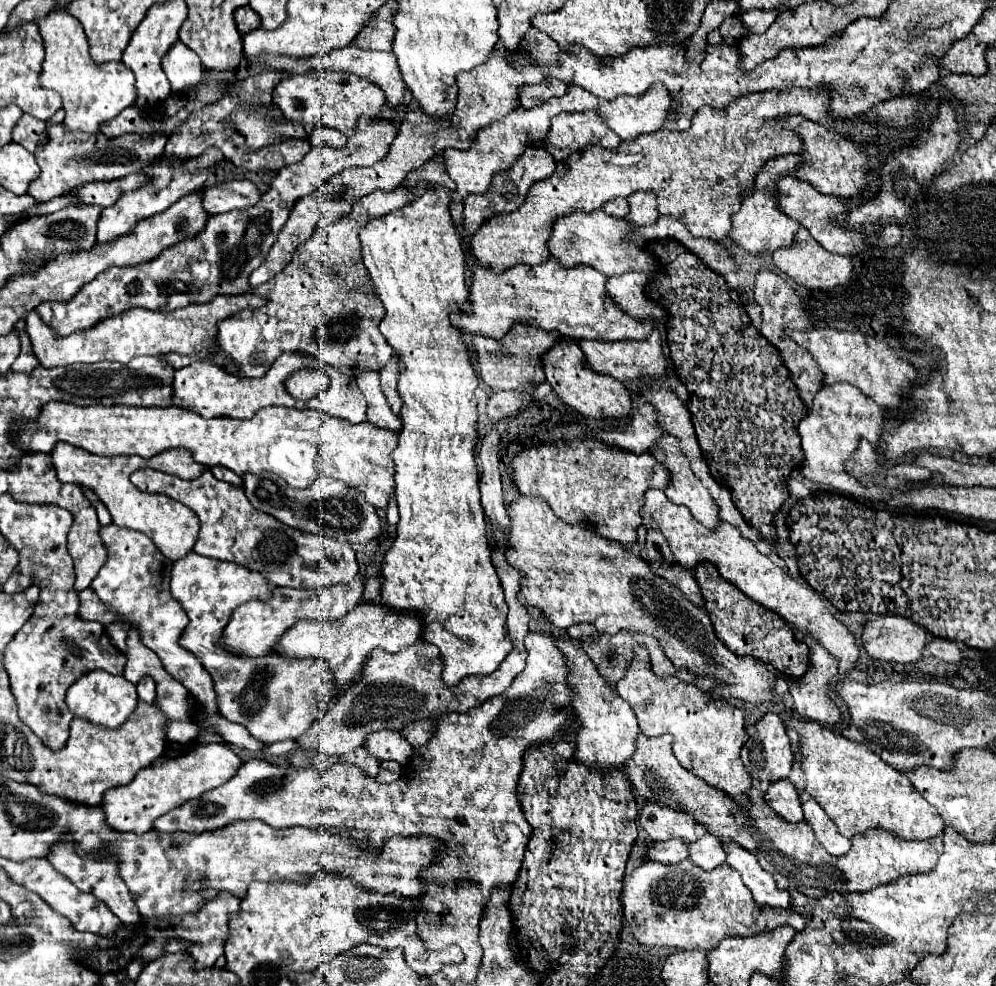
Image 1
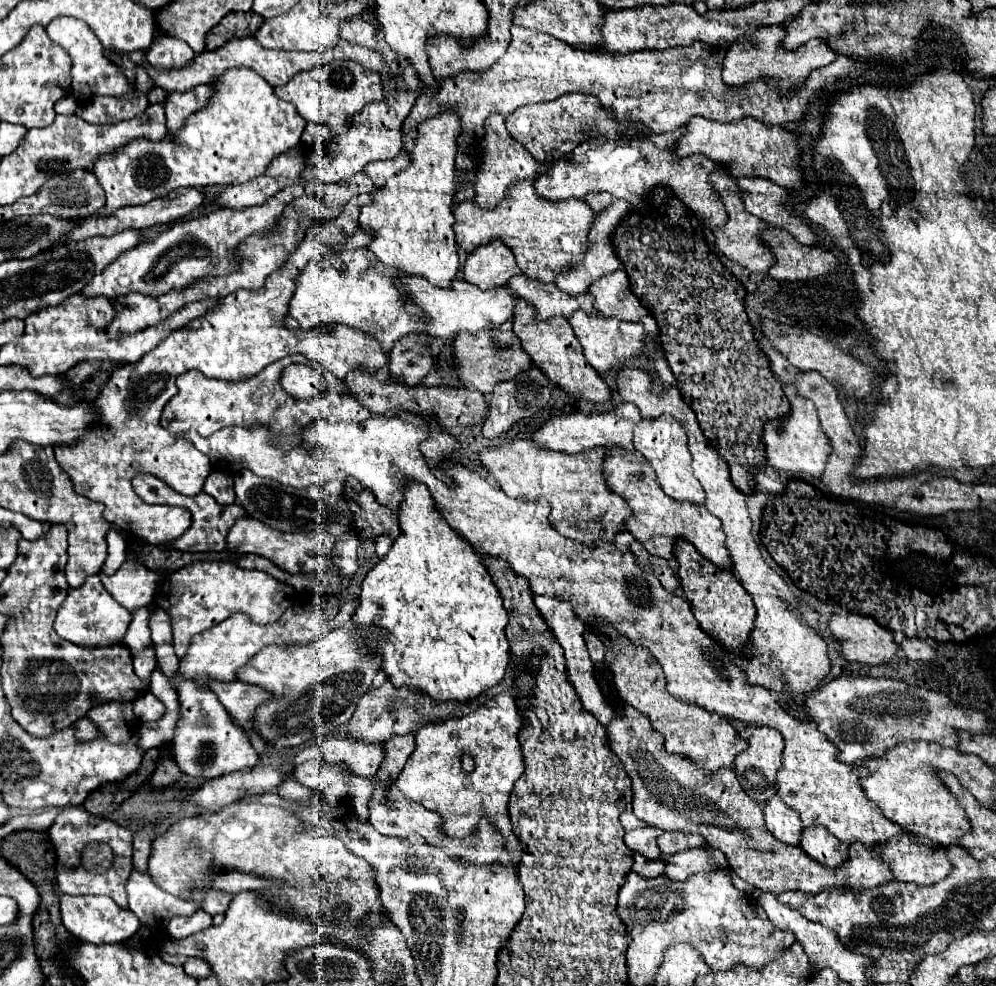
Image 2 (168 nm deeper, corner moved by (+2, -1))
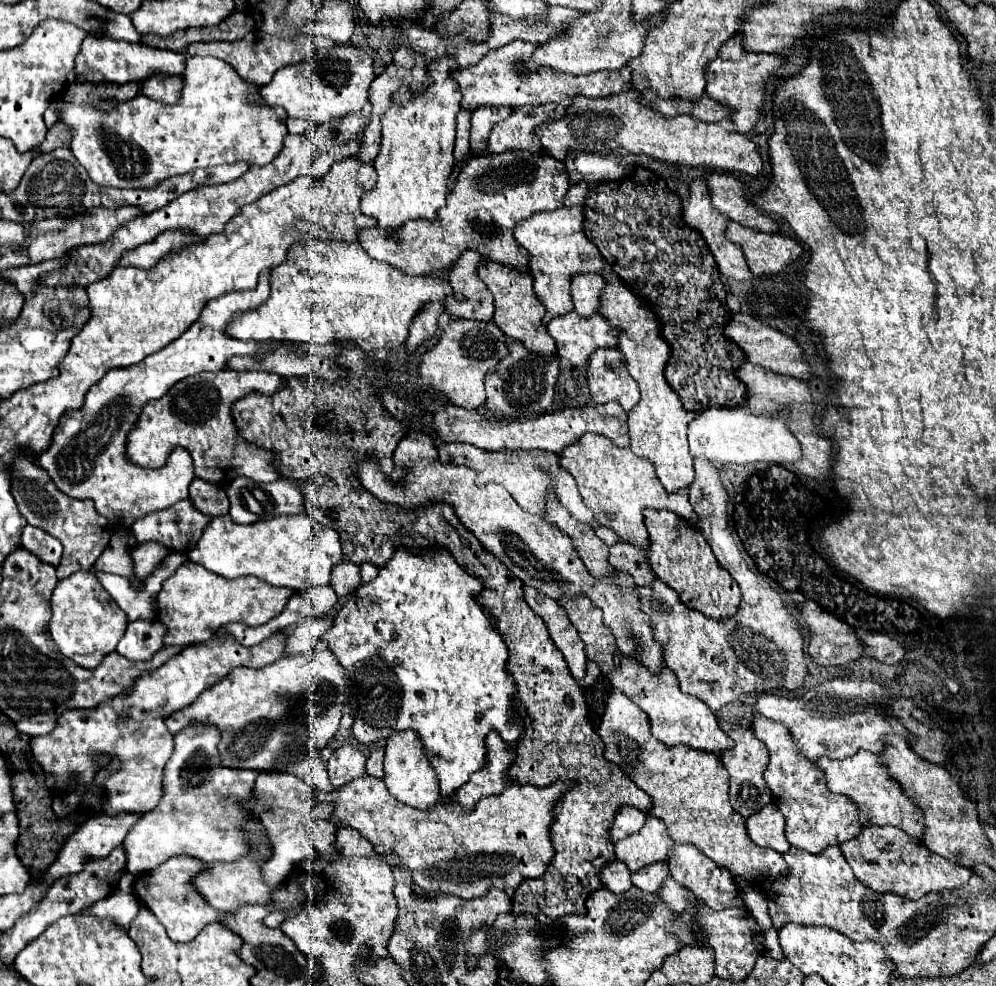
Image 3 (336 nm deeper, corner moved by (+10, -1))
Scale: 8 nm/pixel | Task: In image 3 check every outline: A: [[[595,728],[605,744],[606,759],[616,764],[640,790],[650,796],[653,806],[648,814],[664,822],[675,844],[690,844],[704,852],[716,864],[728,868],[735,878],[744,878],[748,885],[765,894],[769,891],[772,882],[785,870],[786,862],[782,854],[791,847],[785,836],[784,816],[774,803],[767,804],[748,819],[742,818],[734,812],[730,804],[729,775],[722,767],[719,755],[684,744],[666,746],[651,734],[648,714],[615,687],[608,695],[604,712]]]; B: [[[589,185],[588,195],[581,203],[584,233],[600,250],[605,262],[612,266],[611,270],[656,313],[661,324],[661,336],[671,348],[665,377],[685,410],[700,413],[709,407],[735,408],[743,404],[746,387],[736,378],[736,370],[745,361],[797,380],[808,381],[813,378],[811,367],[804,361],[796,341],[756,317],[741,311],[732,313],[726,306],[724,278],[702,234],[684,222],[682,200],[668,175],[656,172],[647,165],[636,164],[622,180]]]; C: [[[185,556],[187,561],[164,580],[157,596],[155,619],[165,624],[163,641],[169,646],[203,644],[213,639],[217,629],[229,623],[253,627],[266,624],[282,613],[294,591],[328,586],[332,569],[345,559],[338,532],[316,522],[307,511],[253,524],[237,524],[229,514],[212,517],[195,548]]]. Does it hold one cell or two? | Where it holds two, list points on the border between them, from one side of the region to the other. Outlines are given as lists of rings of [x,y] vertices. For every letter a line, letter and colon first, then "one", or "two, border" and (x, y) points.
A: two, border (746, 819), (745, 829), (749, 839), (760, 847), (771, 847), (781, 854)
B: two, border (732, 313), (723, 327), (723, 333), (741, 349), (745, 360)
C: two, border (187, 561), (199, 563), (225, 577), (255, 575), (272, 585), (294, 590)

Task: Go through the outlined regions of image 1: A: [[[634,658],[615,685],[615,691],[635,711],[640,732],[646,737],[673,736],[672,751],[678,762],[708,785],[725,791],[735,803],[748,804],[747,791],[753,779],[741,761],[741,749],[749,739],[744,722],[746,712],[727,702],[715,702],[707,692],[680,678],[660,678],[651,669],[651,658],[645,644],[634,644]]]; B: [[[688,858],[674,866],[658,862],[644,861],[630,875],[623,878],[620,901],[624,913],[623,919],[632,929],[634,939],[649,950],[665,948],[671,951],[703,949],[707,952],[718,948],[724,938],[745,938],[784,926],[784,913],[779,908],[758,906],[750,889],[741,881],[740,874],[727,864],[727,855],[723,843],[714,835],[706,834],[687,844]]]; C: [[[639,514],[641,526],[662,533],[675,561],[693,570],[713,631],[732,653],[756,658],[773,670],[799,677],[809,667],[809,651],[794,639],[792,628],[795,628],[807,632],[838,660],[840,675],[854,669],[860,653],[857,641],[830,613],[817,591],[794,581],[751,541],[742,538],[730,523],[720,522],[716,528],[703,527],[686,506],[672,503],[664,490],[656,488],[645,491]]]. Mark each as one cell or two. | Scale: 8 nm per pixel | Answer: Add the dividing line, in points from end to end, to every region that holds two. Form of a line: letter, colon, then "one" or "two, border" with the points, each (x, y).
A: one
B: two, border (688, 857), (695, 866), (703, 870), (709, 871), (717, 866), (726, 864)
C: two, border (693, 569), (700, 561), (708, 560), (729, 582), (775, 612), (792, 627)

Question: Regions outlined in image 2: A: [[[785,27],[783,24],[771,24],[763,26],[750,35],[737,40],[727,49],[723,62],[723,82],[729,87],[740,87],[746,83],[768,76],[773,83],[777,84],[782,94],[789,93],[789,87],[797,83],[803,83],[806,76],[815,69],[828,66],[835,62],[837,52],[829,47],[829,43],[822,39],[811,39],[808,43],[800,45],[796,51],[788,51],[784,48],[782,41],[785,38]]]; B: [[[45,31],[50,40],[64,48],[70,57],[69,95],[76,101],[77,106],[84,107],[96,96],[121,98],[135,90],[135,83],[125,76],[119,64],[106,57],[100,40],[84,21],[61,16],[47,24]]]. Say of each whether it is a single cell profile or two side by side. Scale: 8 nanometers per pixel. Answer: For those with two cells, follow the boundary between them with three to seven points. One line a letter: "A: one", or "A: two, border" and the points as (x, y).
A: one
B: one

